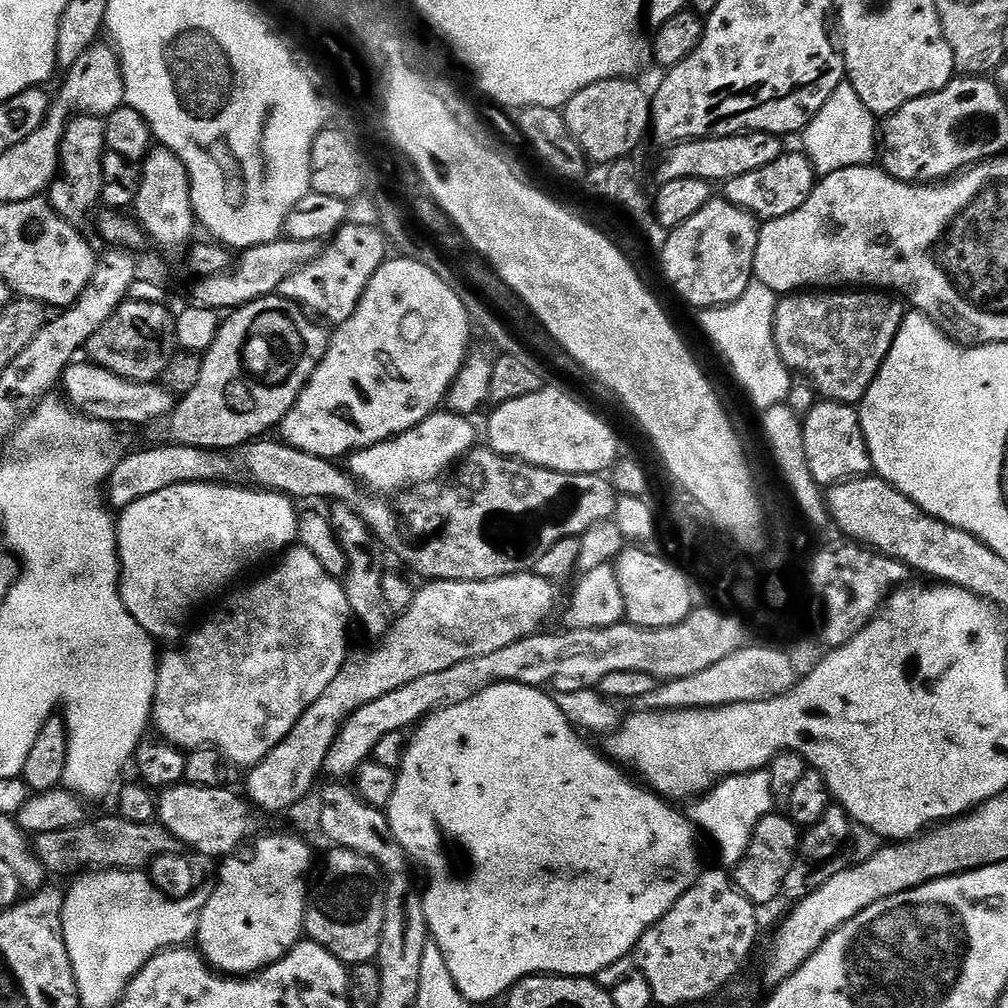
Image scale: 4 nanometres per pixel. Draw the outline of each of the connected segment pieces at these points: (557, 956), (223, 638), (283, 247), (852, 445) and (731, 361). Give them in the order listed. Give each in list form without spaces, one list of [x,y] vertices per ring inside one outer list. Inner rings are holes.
[[[514,682],[492,684],[474,694],[474,698],[466,698],[466,702],[437,708],[415,725],[411,733],[413,736],[410,736],[404,750],[404,760],[396,773],[394,798],[390,798],[386,809],[388,821],[404,851],[428,871],[428,889],[422,892],[428,931],[442,950],[442,958],[446,958],[446,970],[450,970],[454,986],[477,1006],[484,1006],[500,995],[501,999],[527,976],[551,974],[595,977],[604,967],[629,955],[642,934],[646,934],[646,930],[658,923],[670,906],[674,906],[674,902],[686,894],[698,875],[698,832],[691,819],[685,813],[683,816],[675,803],[657,796],[651,788],[633,779],[623,767],[617,766],[599,751],[596,753],[572,729],[571,723],[573,721],[568,713],[557,706],[555,699],[545,689]]]
[[[293,546],[287,549],[279,557],[279,560],[280,565],[277,568],[270,569],[261,580],[254,581],[245,592],[230,597],[228,605],[221,612],[214,613],[193,634],[192,649],[189,652],[168,652],[165,656],[163,653],[159,657],[156,665],[156,693],[152,699],[150,724],[159,735],[163,736],[165,740],[169,740],[176,748],[185,750],[216,748],[233,764],[241,769],[251,770],[258,762],[262,762],[262,758],[266,758],[266,754],[270,754],[270,750],[274,750],[274,746],[278,746],[278,742],[282,742],[282,738],[286,738],[286,734],[290,734],[290,730],[294,730],[298,718],[302,718],[304,711],[314,702],[318,702],[318,698],[322,698],[322,694],[326,694],[326,686],[330,686],[330,682],[334,682],[334,678],[338,678],[338,674],[349,659],[348,627],[354,624],[354,617],[350,602],[344,593],[343,583],[328,573],[322,566],[322,562],[318,562],[318,558],[314,558],[312,551],[306,547]]]
[[[281,238],[253,248],[243,249],[239,253],[231,272],[223,272],[217,276],[197,279],[192,288],[192,296],[201,308],[214,308],[217,310],[235,310],[244,307],[245,304],[261,300],[263,296],[271,296],[279,289],[290,274],[294,274],[302,266],[320,253],[321,241],[294,241],[289,238]]]
[[[821,399],[803,417],[804,445],[810,474],[817,485],[831,486],[857,476],[867,476],[873,471],[868,443],[862,430],[859,411],[851,404],[839,404]]]
[[[753,282],[742,298],[720,308],[705,308],[699,313],[701,330],[724,355],[725,362],[732,367],[733,378],[744,387],[757,410],[785,403],[794,383],[792,369],[778,354],[772,329],[777,303],[778,294],[770,290],[770,286]]]

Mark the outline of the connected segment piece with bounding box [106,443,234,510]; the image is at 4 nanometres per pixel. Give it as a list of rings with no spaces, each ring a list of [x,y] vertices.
[[[161,443],[159,447],[148,448],[145,452],[132,452],[129,456],[127,453],[117,462],[106,485],[106,500],[113,509],[123,510],[142,498],[150,498],[150,494],[158,494],[158,490],[169,492],[179,484],[224,482],[234,469],[233,457],[220,450],[166,443]]]

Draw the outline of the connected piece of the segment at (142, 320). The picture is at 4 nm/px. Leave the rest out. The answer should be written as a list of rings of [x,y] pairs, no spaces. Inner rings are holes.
[[[125,300],[119,310],[91,336],[86,345],[87,359],[99,368],[110,370],[127,380],[151,384],[159,381],[174,355],[176,343],[176,317],[169,305],[148,301]]]

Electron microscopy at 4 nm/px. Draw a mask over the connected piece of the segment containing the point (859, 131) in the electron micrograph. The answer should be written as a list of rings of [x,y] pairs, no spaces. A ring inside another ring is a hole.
[[[843,83],[830,94],[826,106],[810,121],[802,133],[802,151],[817,173],[827,174],[859,168],[873,163],[878,152],[878,117],[858,96],[858,90],[850,83]]]

